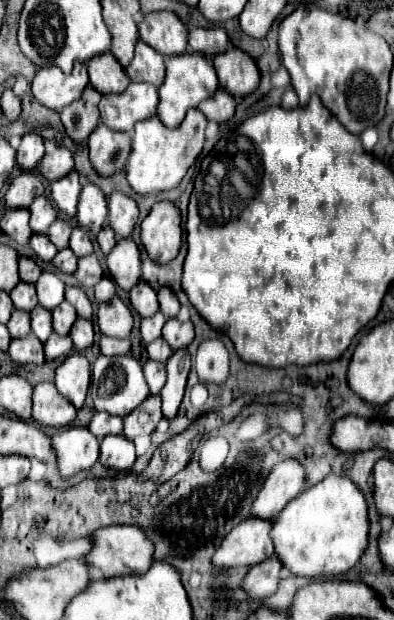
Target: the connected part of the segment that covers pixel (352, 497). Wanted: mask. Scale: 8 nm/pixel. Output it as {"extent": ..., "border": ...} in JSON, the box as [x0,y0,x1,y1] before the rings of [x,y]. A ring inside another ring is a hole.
{"extent":[273,474,369,576],"border":[[[333,474],[301,492],[273,526],[275,552],[295,576],[337,576],[351,570],[369,546],[369,512],[363,490],[343,474]]]}

